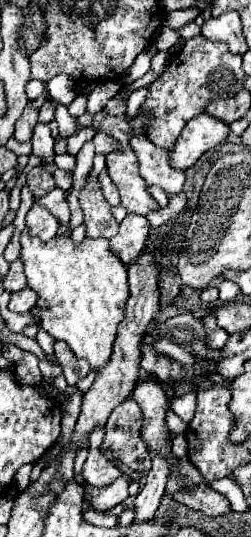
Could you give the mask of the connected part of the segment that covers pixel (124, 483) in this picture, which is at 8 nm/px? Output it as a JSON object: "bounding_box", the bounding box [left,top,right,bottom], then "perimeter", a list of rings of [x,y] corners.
{"bounding_box":[82,479,128,511],"perimeter":[[[120,479],[120,481],[112,481],[106,487],[92,487],[86,481],[82,481],[84,487],[84,507],[92,507],[94,511],[108,511],[116,505],[120,505],[126,497],[128,497],[128,479]]]}

